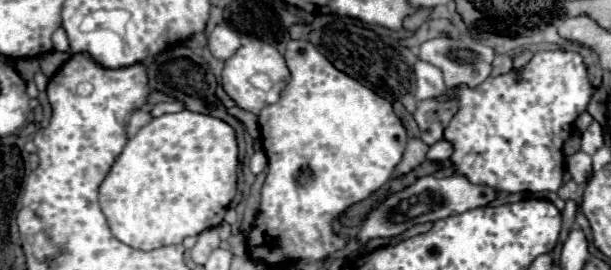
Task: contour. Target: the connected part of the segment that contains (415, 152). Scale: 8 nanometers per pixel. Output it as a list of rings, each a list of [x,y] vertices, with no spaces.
[[[417,137],[409,139],[409,141],[407,141],[407,149],[405,149],[405,153],[403,153],[403,159],[401,159],[401,163],[395,167],[395,173],[393,173],[393,175],[395,175],[395,177],[401,177],[401,175],[413,171],[415,167],[419,167],[419,165],[425,161],[427,151],[429,151],[429,145],[425,145],[421,139],[417,139]]]

